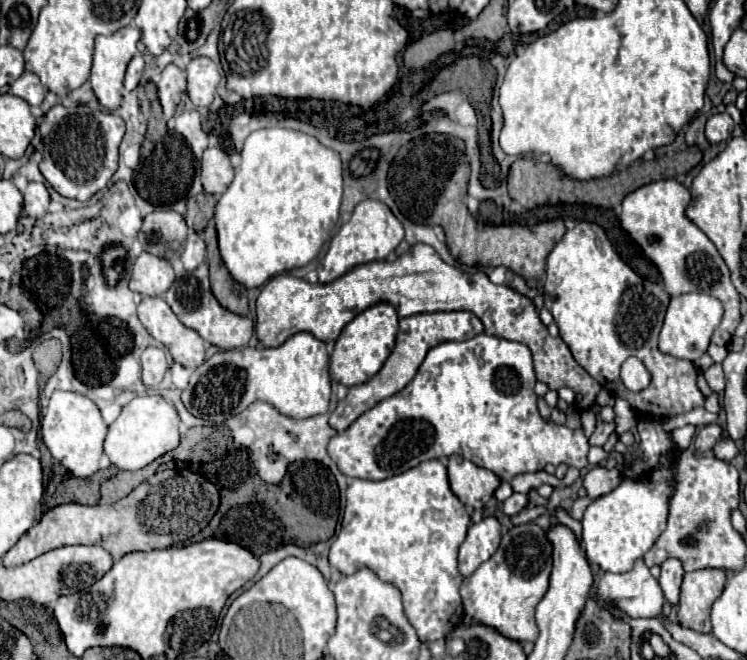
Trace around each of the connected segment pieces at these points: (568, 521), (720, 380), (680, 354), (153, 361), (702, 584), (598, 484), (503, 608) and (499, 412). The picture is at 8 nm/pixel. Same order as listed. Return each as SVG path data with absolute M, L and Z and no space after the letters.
M557 510L557 518L567 526L567 528L571 528L573 530L573 534L575 534L575 538L577 538L577 542L581 544L581 524L577 522L577 520L573 520L567 512L563 512L563 510Z
M713 364L713 366L709 366L705 370L705 380L707 380L707 384L709 384L709 388L713 392L717 392L717 394L723 392L723 388L725 388L725 376L723 376L723 368L719 364Z
M681 294L671 298L671 304L665 314L665 322L659 334L659 350L665 354L671 354L675 358L685 360L697 360L701 354L705 354L713 330L719 326L723 316L723 306L717 298L707 294Z
M153 346L143 352L141 364L143 364L143 376L141 378L143 378L143 384L149 388L155 388L163 380L165 372L169 368L165 352L161 348L153 348Z
M703 568L693 570L683 576L681 584L681 600L679 600L679 624L691 630L709 634L709 610L713 602L721 596L725 586L725 570L719 568Z
M595 466L591 468L585 476L583 476L583 486L589 494L591 500L611 492L621 480L621 472L617 468L603 468L603 466Z
M533 522L513 526L505 534L493 558L481 564L471 576L463 578L461 598L465 612L475 622L485 622L487 626L493 626L507 638L513 638L517 642L533 642L537 638L535 606L549 588L549 576L553 566L551 554L553 544L541 526Z
M479 334L471 340L463 340L463 342L443 342L441 346L435 346L427 352L423 364L419 366L415 378L403 388L399 390L397 394L381 400L379 404L375 404L371 410L363 412L347 430L343 432L337 432L331 440L329 440L329 456L331 460L339 466L339 470L345 474L345 476L351 476L351 478L367 478L367 480L383 480L383 478L389 478L389 476L395 476L395 474L401 474L425 460L431 460L431 458L449 458L451 454L461 454L463 458L471 460L473 464L481 466L481 468L487 468L491 472L495 472L497 476L501 476L501 480L509 482L515 474L523 474L523 472L537 472L537 470L543 470L545 464L553 464L553 466L559 466L561 462L565 462L567 466L575 466L575 468L585 468L587 466L587 452L589 452L589 442L587 438L583 436L583 430L571 430L563 424L555 424L551 420L543 420L537 412L537 396L533 392L533 386L535 386L537 378L535 378L535 370L533 370L533 354L531 350L523 344L523 342L511 342L511 340L505 340L505 338L497 338L497 336L489 336L489 334Z

